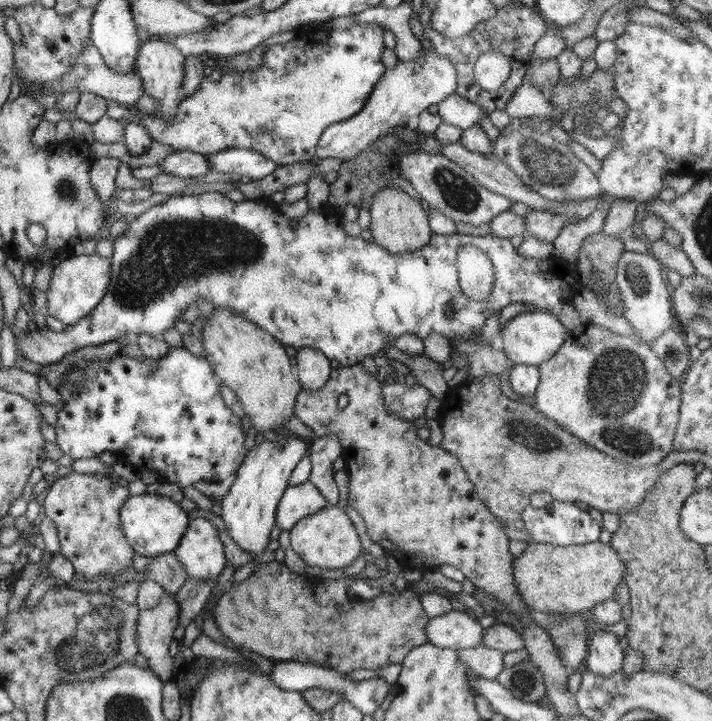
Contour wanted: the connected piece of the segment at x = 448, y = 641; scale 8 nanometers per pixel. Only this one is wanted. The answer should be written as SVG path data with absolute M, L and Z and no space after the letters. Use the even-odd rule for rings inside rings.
M452 610L448 614L429 618L426 635L428 643L458 651L482 646L484 627L478 618L468 616L465 611Z

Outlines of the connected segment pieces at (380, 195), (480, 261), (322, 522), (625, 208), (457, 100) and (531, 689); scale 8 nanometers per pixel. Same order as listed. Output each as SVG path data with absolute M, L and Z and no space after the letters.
M398 187L382 188L373 195L370 210L370 232L374 237L374 243L383 250L394 255L417 250L429 244L432 237L429 228L428 213L421 207L418 199L410 197L408 193Z
M471 246L458 249L457 270L460 289L471 300L485 300L493 290L490 260Z
M337 505L324 506L322 510L304 516L290 530L290 548L294 549L309 565L320 568L344 568L364 552L358 533L350 517Z
M614 197L606 220L604 220L602 232L618 238L627 236L636 217L637 203L634 200L624 200L624 198Z
M454 93L450 98L442 100L438 104L438 112L442 121L454 124L463 131L466 128L478 126L478 122L486 116L486 111L482 107L478 107L476 103L468 101L458 93Z
M529 658L512 668L504 668L496 680L523 702L537 703L547 696L542 671Z

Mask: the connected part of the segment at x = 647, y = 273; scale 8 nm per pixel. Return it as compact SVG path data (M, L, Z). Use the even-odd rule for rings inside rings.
M627 252L622 254L617 263L615 284L621 297L620 315L624 316L636 331L640 343L650 345L662 332L674 329L672 316L672 288L668 285L665 269L649 253Z

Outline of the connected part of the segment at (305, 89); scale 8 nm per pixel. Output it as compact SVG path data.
M374 24L350 25L345 30L337 30L336 25L318 28L312 38L304 36L270 46L264 52L264 62L260 62L256 70L228 72L216 82L206 76L192 96L180 100L174 120L166 120L157 111L152 112L150 118L150 113L144 114L134 110L134 106L113 100L108 101L106 115L118 122L140 121L152 140L169 144L176 151L189 150L208 155L227 148L252 149L277 165L306 162L316 157L318 140L327 126L352 118L364 108L372 88L386 70L382 63L384 48L384 28Z

